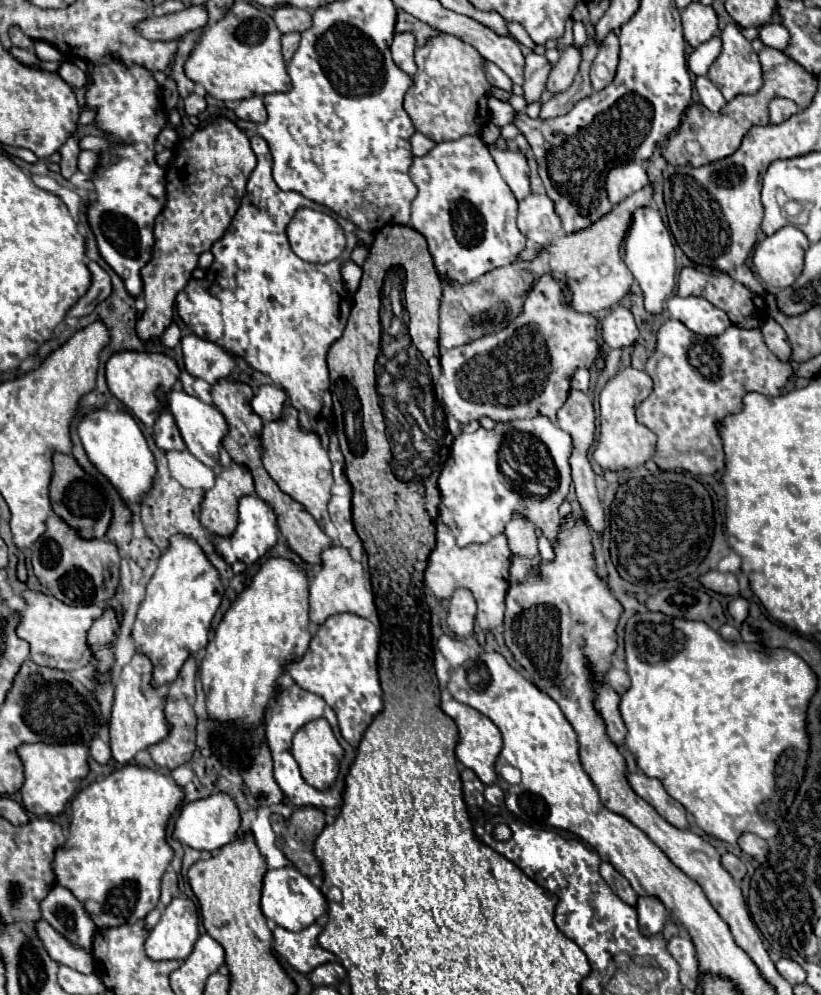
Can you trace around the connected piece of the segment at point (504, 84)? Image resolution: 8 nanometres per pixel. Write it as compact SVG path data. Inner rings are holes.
M484 60L484 72L486 72L486 78L492 86L498 86L502 90L512 90L512 80L508 80L508 76L494 64L494 62L488 62Z

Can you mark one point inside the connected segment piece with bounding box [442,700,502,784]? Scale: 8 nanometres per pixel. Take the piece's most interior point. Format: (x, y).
(480, 743)

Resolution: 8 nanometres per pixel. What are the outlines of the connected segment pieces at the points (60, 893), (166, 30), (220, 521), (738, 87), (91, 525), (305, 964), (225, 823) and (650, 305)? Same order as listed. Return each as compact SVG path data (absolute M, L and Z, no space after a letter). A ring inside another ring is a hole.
M54 886L50 894L40 902L42 918L62 934L72 946L92 952L92 942L98 928L92 924L84 906L66 888Z
M190 6L182 12L174 12L166 16L150 16L138 22L138 32L148 40L172 42L190 30L204 28L206 20L208 16L204 12L204 6Z
M232 462L228 468L222 466L220 474L216 476L216 486L204 494L200 522L214 534L230 536L238 522L238 500L252 492L254 482L246 466L236 462Z
M726 24L720 32L722 52L708 70L708 78L726 100L738 94L754 94L762 86L762 70L752 44L740 34L736 24Z
M54 454L54 476L50 482L50 500L54 512L80 536L84 538L104 538L112 520L112 504L108 500L108 494L102 492L100 484L76 462L70 454Z
M312 924L300 932L288 932L284 928L274 930L274 950L300 974L312 972L316 966L334 962L336 956L318 944L320 926Z
M216 792L208 798L200 798L194 802L188 802L182 806L176 824L174 824L174 840L178 840L182 846L190 846L194 850L208 850L208 852L216 852L218 848L222 848L224 844L234 840L234 834L240 826L240 812L234 804L234 800L228 794Z
M656 206L638 208L632 216L632 224L624 244L626 266L632 276L638 280L644 292L644 306L648 312L658 314L664 306L664 300L674 292L676 282L676 260L674 260L674 238L670 230L664 226L664 220Z

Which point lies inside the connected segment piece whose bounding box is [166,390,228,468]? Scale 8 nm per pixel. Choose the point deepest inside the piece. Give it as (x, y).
(202, 426)

